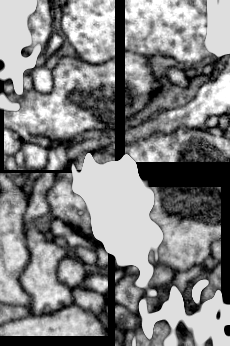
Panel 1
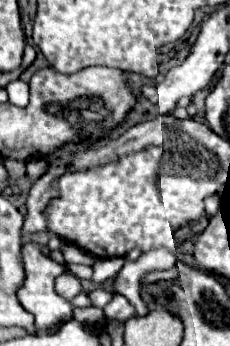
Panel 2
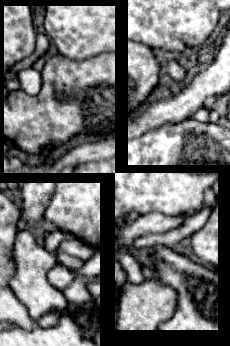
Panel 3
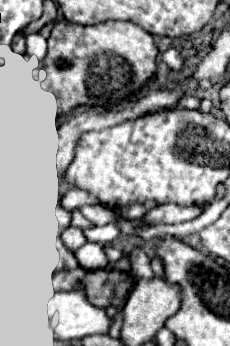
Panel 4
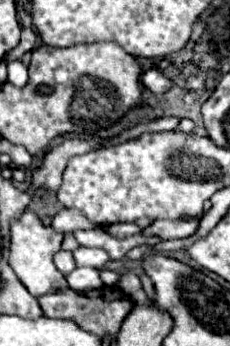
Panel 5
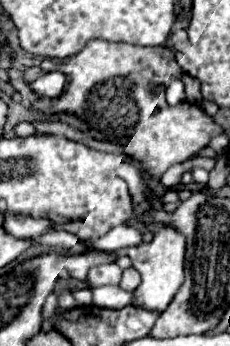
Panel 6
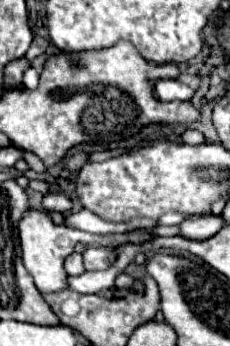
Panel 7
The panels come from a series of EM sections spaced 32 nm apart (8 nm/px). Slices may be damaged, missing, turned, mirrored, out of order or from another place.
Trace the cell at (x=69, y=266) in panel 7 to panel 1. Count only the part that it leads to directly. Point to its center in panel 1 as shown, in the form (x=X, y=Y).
(x=71, y=271)

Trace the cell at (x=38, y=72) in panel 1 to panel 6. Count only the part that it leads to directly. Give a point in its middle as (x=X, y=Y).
(x=175, y=92)

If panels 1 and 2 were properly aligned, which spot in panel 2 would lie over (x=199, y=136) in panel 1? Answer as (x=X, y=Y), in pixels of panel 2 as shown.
(x=168, y=119)

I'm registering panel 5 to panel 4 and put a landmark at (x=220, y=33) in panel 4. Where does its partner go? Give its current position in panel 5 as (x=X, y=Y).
(x=199, y=49)

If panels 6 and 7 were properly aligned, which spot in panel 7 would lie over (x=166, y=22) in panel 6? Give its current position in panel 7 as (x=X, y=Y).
(x=53, y=26)

